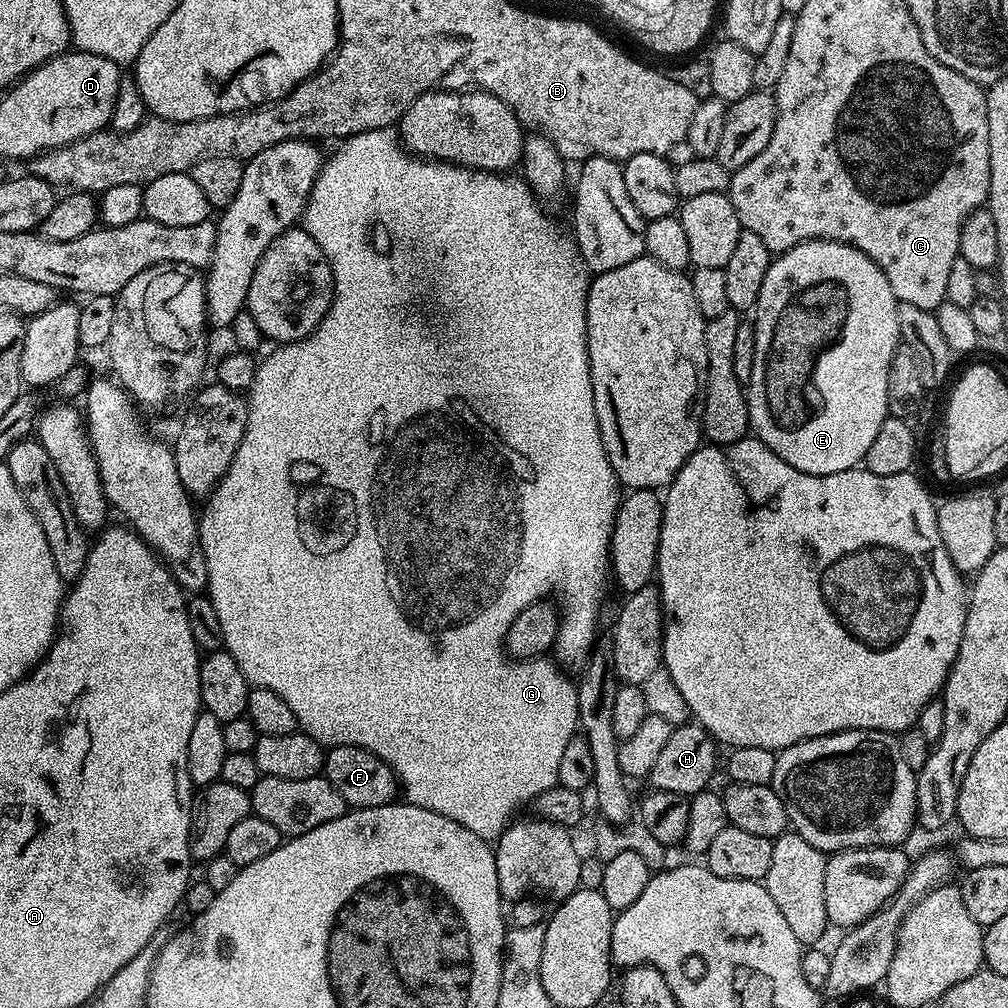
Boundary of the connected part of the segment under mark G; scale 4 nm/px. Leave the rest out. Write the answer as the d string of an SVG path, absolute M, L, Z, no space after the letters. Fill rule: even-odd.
M379 128L379 129L378 129L378 130L370 130L370 131L369 131L369 132L363 132L363 133L362 133L362 134L354 134L354 135L353 135L353 136L349 136L349 137L347 137L347 138L345 138L345 139L343 139L343 140L341 140L341 141L339 141L339 144L338 144L338 147L337 147L337 148L340 148L340 149L338 149L338 150L337 150L337 152L336 152L336 153L334 153L334 154L333 154L333 156L332 156L332 157L330 157L330 158L329 158L329 160L328 160L328 157L327 157L327 159L325 159L325 160L324 160L324 161L323 161L323 163L321 163L321 166L320 166L320 172L319 172L319 174L318 174L318 175L316 175L316 181L315 181L315 182L314 182L314 186L313 186L313 187L312 187L312 189L311 189L311 190L310 190L310 194L309 194L309 195L308 195L308 204L307 204L307 205L306 205L306 206L305 206L305 208L304 208L304 215L303 215L303 217L302 217L302 227L303 227L303 229L304 229L304 231L306 231L306 232L308 232L308 233L309 233L309 234L310 234L310 238L314 238L314 242L318 242L318 246L322 246L322 254L326 254L326 262L330 262L330 270L331 270L331 271L332 271L332 304L331 304L331 306L330 306L330 307L329 307L329 308L328 308L328 313L326 313L326 314L325 314L325 316L324 316L324 317L323 317L323 318L322 318L322 322L321 322L321 323L320 323L320 325L318 325L318 326L317 326L317 328L316 328L316 329L314 329L314 331L312 331L312 332L311 332L311 334L309 334L309 335L308 335L308 336L307 336L307 337L306 337L306 338L302 338L302 339L301 339L301 340L296 340L296 341L295 341L295 342L293 342L293 343L292 343L292 344L281 344L281 345L279 345L279 346L276 346L276 347L273 347L273 349L274 349L274 350L273 350L273 352L272 352L272 353L270 353L270 354L269 354L269 356L268 356L268 357L266 357L266 358L265 358L265 360L264 360L264 361L262 361L262 360L260 360L260 361L259 361L259 363L257 363L257 364L256 364L256 373L254 373L254 375L253 375L253 380L252 380L252 384L251 384L251 387L250 387L250 388L248 388L248 389L247 389L247 392L246 392L246 399L247 399L247 402L248 402L248 421L247 421L247 422L246 422L246 430L245 430L245 431L244 431L244 433L243 433L243 434L242 434L242 442L241 442L241 443L240 443L240 445L239 445L239 446L238 446L238 450L237 450L237 451L236 451L236 453L235 453L235 454L234 454L234 458L233 458L233 459L232 459L232 461L231 461L231 462L230 462L230 466L229 466L229 467L228 467L228 469L226 469L226 471L224 471L224 476L223 476L223 477L222 477L222 479L221 479L221 480L219 480L219 481L218 481L218 482L217 482L217 483L216 483L216 488L215 488L215 490L213 490L213 492L212 492L212 494L211 494L211 496L209 496L209 497L207 497L207 500L206 500L206 503L205 503L205 504L208 504L208 505L206 505L206 506L205 506L205 508L204 508L204 512L203 512L203 508L202 508L202 511L201 511L201 512L200 512L200 513L199 513L199 516L198 516L198 523L199 523L199 525L200 525L200 545L201 545L201 546L202 546L202 550L203 550L203 551L204 551L204 552L205 552L205 554L206 554L206 555L207 555L207 557L208 557L208 586L207 586L207 589L206 589L206 596L207 596L207 598L209 598L209 599L210 599L210 600L211 600L211 601L213 601L213 602L214 602L214 603L215 603L215 608L216 608L216 612L217 612L217 616L218 616L218 621L219 621L219 625L220 625L220 627L221 627L221 634L222 634L222 636L223 636L223 647L224 647L224 648L225 648L225 649L226 649L226 651L227 651L227 652L228 652L228 653L230 653L230 654L231 654L231 655L232 655L232 657L233 657L233 658L234 658L234 662L238 662L238 670L242 670L242 674L243 674L243 675L244 675L244 676L245 676L245 677L246 677L246 679L248 679L248 682L249 682L249 685L251 685L251 687L252 687L252 688L265 688L265 689L266 689L266 690L274 690L274 694L278 694L278 698L282 698L282 702L286 702L286 706L290 706L290 710L294 710L294 718L295 718L295 719L296 719L296 723L297 723L297 725L298 725L298 728L299 728L299 731L302 731L302 732L304 732L304 733L306 733L306 735L308 735L308 736L309 736L309 737L310 737L310 738L314 738L314 742L318 742L318 743L319 743L319 744L320 744L320 745L321 745L321 746L323 746L323 747L324 747L324 748L325 748L325 749L329 749L329 748L337 748L337 747L338 747L338 746L354 746L354 747L355 747L355 748L361 748L361 749L362 749L362 750L366 750L366 751L367 751L367 752L371 752L371 753L372 753L372 754L374 754L374 755L375 755L375 756L377 756L377 757L378 757L378 759L380 759L380 760L381 760L381 761L382 761L382 762L386 762L386 763L387 763L387 764L389 764L389 765L390 765L390 767L391 767L391 768L392 768L392 773L393 773L393 774L395 774L395 775L396 775L396 779L397 779L397 781L398 781L398 784L399 784L399 787L400 787L400 788L401 788L401 789L402 789L402 796L403 796L403 799L404 799L404 800L405 800L405 801L407 801L407 803L410 803L410 804L413 804L413 805L414 805L414 806L418 806L418 807L419 807L419 808L421 808L421 809L422 809L422 810L430 810L430 811L431 811L431 812L433 812L433 813L434 813L434 814L442 814L442 815L443 815L443 816L445 816L445 817L446 817L446 818L450 818L450 819L451 819L451 820L453 820L453 821L454 821L454 822L458 822L458 826L466 826L466 830L470 830L470 831L471 831L471 832L479 832L479 834L480 834L480 836L481 836L481 837L482 837L482 839L483 839L483 840L486 840L486 841L489 841L489 842L495 842L495 841L497 841L497 840L499 840L499 839L500 839L500 833L501 833L501 829L503 829L503 828L504 828L504 827L505 827L505 825L507 825L507 824L508 824L508 823L509 823L509 821L511 821L511 820L512 820L512 819L513 819L513 817L515 817L515 816L516 816L516 815L517 815L517 813L516 813L516 814L515 814L515 812L516 812L516 807L518 807L518 806L519 806L519 804L520 804L520 803L522 803L522 802L523 802L523 800L528 800L528 802L532 802L532 801L535 801L535 798L536 798L536 796L537 796L537 795L538 795L538 794L542 794L542 790L550 790L550 789L551 789L551 788L555 788L555 787L557 787L557 782L556 782L556 779L557 779L557 778L558 778L558 765L559 765L559 764L560 764L560 763L561 763L561 762L562 762L562 753L564 753L564 751L566 751L566 742L570 742L570 741L571 741L571 740L572 740L572 737L573 737L573 736L575 736L575 735L577 735L577 732L578 732L578 725L579 725L579 723L580 723L580 719L579 719L579 718L578 718L578 694L577 694L577 693L576 693L576 684L575 684L575 683L574 683L574 680L573 680L573 677L572 677L572 680L571 680L571 678L570 678L570 677L568 677L568 676L563 676L563 674L562 674L562 673L560 673L560 672L559 672L559 670L558 670L558 669L556 669L556 668L555 668L555 666L554 666L554 665L552 665L552 664L551 664L551 662L550 662L550 661L548 661L548 658L537 658L537 659L535 659L535 660L513 660L513 659L512 659L512 657L511 657L511 656L509 656L509 655L508 655L508 653L507 653L507 651L506 651L506 645L505 645L505 643L504 643L504 640L503 640L503 639L502 639L502 637L501 637L501 636L492 636L492 628L496 628L496 624L492 624L492 620L512 620L512 618L513 618L513 616L516 616L516 615L518 615L518 613L519 613L519 612L520 612L520 610L521 610L521 609L522 609L522 608L525 608L525 607L526 607L526 606L530 606L530 605L531 605L531 604L532 604L532 601L534 601L534 600L539 600L539 599L541 599L541 597L544 597L544 598L548 598L548 597L551 597L551 595L550 595L550 594L551 594L551 592L553 592L553 594L554 594L554 595L556 595L556 596L557 596L557 598L556 598L556 597L555 597L555 599L556 599L556 600L557 600L557 601L558 601L558 611L559 611L559 613L560 613L560 629L559 629L559 630L558 630L558 632L557 632L557 634L556 634L556 643L555 643L555 645L554 645L554 652L555 652L555 655L557 655L557 654L558 654L558 655L560 655L560 660L561 660L561 662L562 662L562 663L564 663L564 664L577 664L577 666L580 666L580 665L583 665L583 664L584 664L584 663L585 663L585 660L586 660L586 657L587 657L587 656L588 656L588 655L589 655L589 653L591 653L591 651L592 651L592 646L593 646L593 644L595 644L595 643L597 643L597 640L598 640L598 636L595 636L595 634L594 634L594 633L592 633L592 631L594 631L594 630L595 630L595 628L596 628L596 623L598 623L598 622L599 622L599 620L600 620L600 603L602 603L602 602L603 602L603 600L604 600L604 576L605 576L605 580L606 580L606 569L607 569L607 568L608 568L608 567L609 567L609 564L610 564L610 545L611 545L611 542L612 542L612 523L613 523L613 522L614 522L614 521L615 521L615 520L616 520L616 505L617 505L617 503L618 503L618 495L617 495L617 496L616 496L616 488L617 488L617 489L618 489L618 481L617 481L617 478L616 478L616 475L615 475L615 474L614 474L614 470L613 470L613 469L612 469L612 467L611 467L611 466L610 466L610 462L609 462L609 461L608 461L608 455L607 455L607 454L606 454L606 450L605 450L605 449L604 449L604 443L603 443L603 442L602 442L602 438L601 438L601 437L600 437L600 427L599 427L599 426L598 426L598 418L597 418L597 417L596 417L596 411L595 411L595 410L594 410L594 390L593 390L593 389L592 389L592 375L591 375L591 374L590 374L590 362L589 362L589 361L588 361L588 327L587 327L587 326L586 326L586 302L587 302L587 301L588 301L588 286L589 286L589 283L590 283L590 273L589 273L589 271L588 271L588 269L587 269L587 268L585 268L585 267L584 267L584 259L582 259L582 258L581 258L581 256L580 256L580 250L579 250L579 248L577 248L577 246L576 246L576 242L575 242L575 239L573 239L573 237L572 237L572 236L571 236L571 235L569 235L569 233L568 233L568 232L567 232L567 231L565 231L565 232L566 232L566 233L564 233L564 232L560 232L560 228L559 228L559 226L558 226L558 225L556 225L556 224L555 224L555 222L554 222L554 221L552 221L552 220L551 220L551 218L550 218L550 217L548 217L548 216L547 216L547 214L546 214L546 213L544 213L544 212L543 212L543 210L542 210L542 209L540 209L540 208L536 208L536 207L540 207L540 206L538 206L538 201L537 201L537 199L536 199L536 197L535 197L535 196L533 196L533 195L532 195L532 192L531 192L531 190L529 190L529 188L528 188L528 184L527 184L527 183L526 183L526 182L525 182L525 181L524 181L524 180L523 180L523 178L521 178L521 177L520 177L520 176L519 176L519 175L516 175L516 174L501 174L501 173L499 173L499 172L479 172L479 170L478 170L478 169L476 169L476 168L462 168L462 167L460 167L460 165L458 165L458 164L446 164L446 163L443 163L443 162L441 162L441 161L438 161L438 160L429 160L429 159L427 159L427 158L421 158L421 157L419 157L419 156L417 156L417 155L415 155L415 154L413 154L413 153L411 153L411 152L409 152L409 151L408 151L408 149L407 149L407 148L405 148L405 147L404 147L404 145L403 145L403 143L402 143L402 141L401 141L401 139L400 139L400 137L399 137L399 135L397 135L397 133L396 133L396 132L395 132L395 131L393 131L393 129L392 129L392 128ZM454 636L457 636L457 638L459 638L459 637L461 637L461 636L492 636L492 656L487 656L487 658L486 658L486 659L485 659L485 660L484 660L484 669L483 669L483 670L478 670L478 671L477 671L477 672L476 672L476 676L467 676L467 677L466 677L466 682L465 682L465 683L464 683L464 696L450 696L450 695L444 695L444 693L442 693L442 684L444 684L444 688L446 688L446 682L448 682L448 680L450 680L450 682L452 682L452 672L456 672L456 670L458 670L458 664L460 664L460 656L462 656L462 654L464 654L464 650L466 650L466 648L468 648L468 646L466 646L466 644L454 644L454 642L452 642L452 638L454 638Z

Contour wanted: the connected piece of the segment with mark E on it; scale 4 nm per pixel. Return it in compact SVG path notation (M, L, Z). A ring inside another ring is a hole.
M803 240L798 246L779 253L773 259L772 265L766 270L766 278L762 278L762 290L758 294L758 302L754 309L754 327L756 341L754 342L754 370L746 385L748 398L748 423L755 439L761 440L782 462L794 466L794 470L802 470L806 474L825 476L838 474L857 467L864 459L864 450L869 448L882 430L882 422L888 417L886 402L886 374L890 366L890 358L896 353L901 343L898 330L898 301L894 290L890 290L890 282L886 282L886 274L878 270L878 266L862 250L849 244L833 240Z

